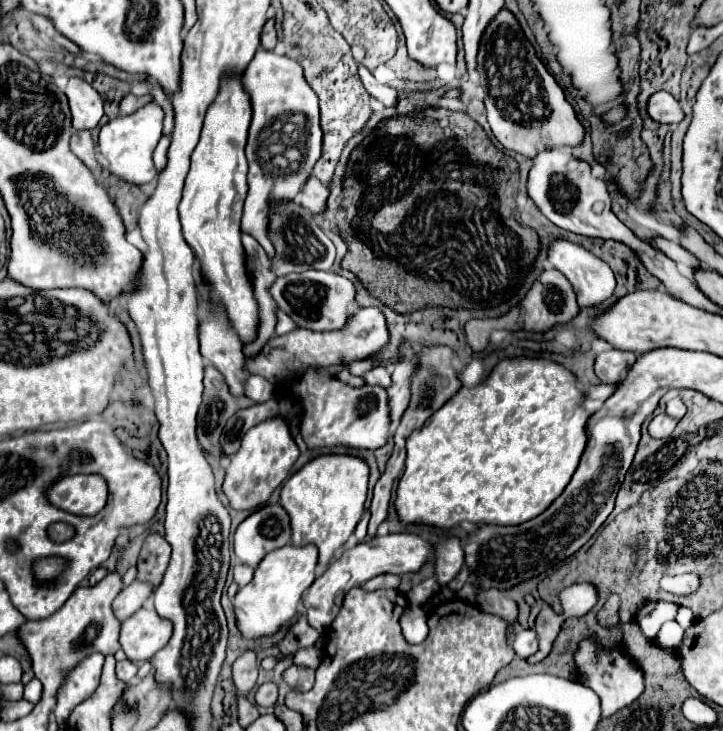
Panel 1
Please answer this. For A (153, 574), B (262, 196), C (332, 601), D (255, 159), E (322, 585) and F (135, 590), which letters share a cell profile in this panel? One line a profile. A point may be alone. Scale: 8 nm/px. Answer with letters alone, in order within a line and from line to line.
A
B D
C E
F

